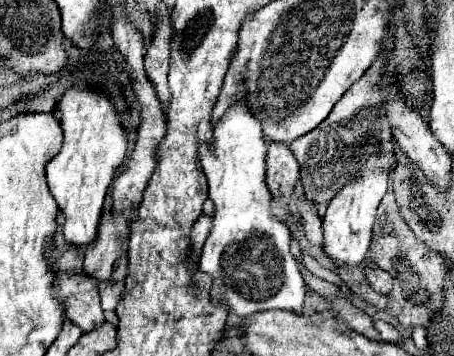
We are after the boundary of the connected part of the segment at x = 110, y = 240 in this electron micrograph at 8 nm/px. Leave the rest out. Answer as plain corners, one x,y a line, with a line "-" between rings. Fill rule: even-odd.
111,211
103,213
97,229
97,239
85,251
85,275
93,275
97,281
111,279
115,259
127,251
127,231
129,227
123,217
117,217

